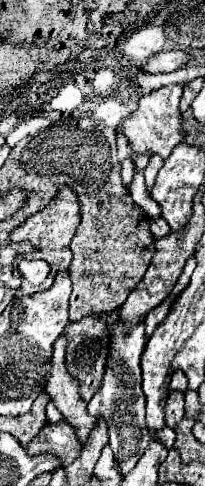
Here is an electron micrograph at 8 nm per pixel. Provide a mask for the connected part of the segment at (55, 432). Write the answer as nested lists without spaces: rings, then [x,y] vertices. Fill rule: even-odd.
[[[67,422],[45,424],[45,428],[25,446],[25,452],[33,456],[41,453],[51,453],[61,460],[65,468],[81,454],[81,444],[77,442],[73,428]]]

